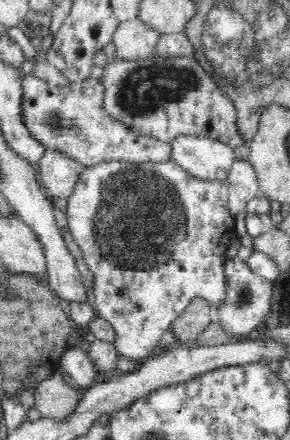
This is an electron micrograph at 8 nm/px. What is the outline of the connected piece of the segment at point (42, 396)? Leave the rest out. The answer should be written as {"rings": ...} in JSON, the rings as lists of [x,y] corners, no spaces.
{"rings":[[[56,370],[34,388],[35,407],[42,417],[62,420],[76,409],[82,390],[63,381]]]}

